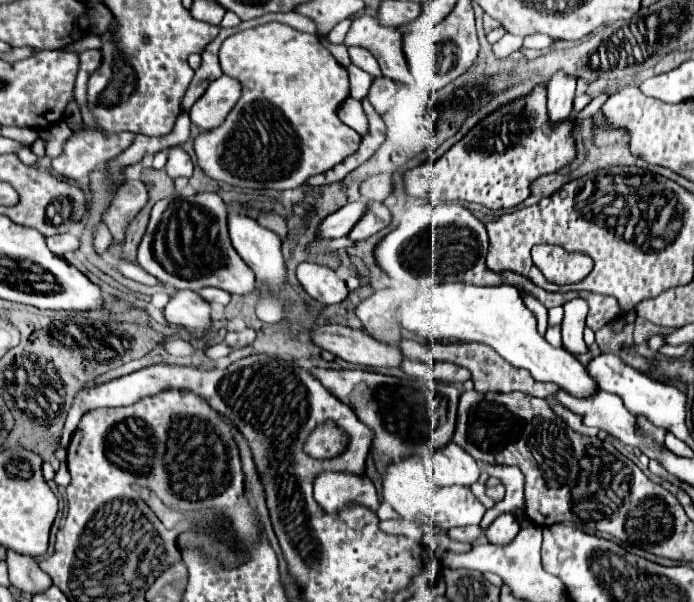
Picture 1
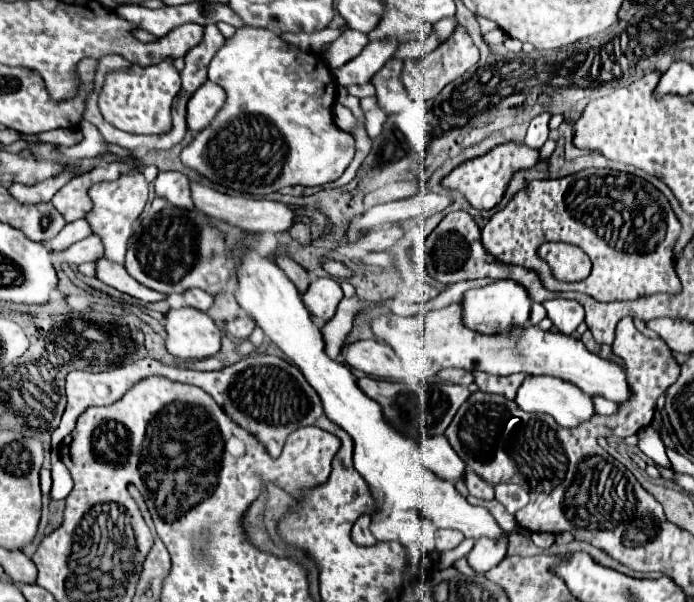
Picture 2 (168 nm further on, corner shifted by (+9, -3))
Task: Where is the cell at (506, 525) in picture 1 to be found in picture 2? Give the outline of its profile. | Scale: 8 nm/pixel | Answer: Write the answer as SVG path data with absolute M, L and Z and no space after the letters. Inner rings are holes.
M503 534L501 538L479 538L467 556L469 566L477 572L487 572L491 566L499 564L507 554L507 540L507 534Z

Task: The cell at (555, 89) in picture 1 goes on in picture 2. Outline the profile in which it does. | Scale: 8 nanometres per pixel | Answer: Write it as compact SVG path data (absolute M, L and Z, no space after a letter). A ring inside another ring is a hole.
M541 112L539 116L535 116L529 124L527 136L525 136L525 144L531 148L541 148L549 136L549 120L551 120L551 112Z

